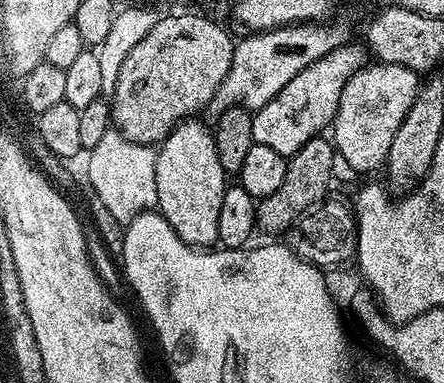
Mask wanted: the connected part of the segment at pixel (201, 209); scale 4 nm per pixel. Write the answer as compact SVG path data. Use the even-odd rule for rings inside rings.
M197 120L179 122L160 143L155 157L156 209L171 224L171 228L194 248L209 248L219 236L219 207L223 204L223 192L227 175L219 164L219 152L215 148L213 130Z

